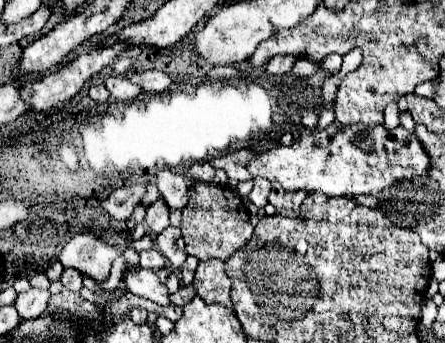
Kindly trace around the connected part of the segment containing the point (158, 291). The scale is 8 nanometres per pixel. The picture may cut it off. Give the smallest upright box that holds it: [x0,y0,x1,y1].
[125,269,171,305]

